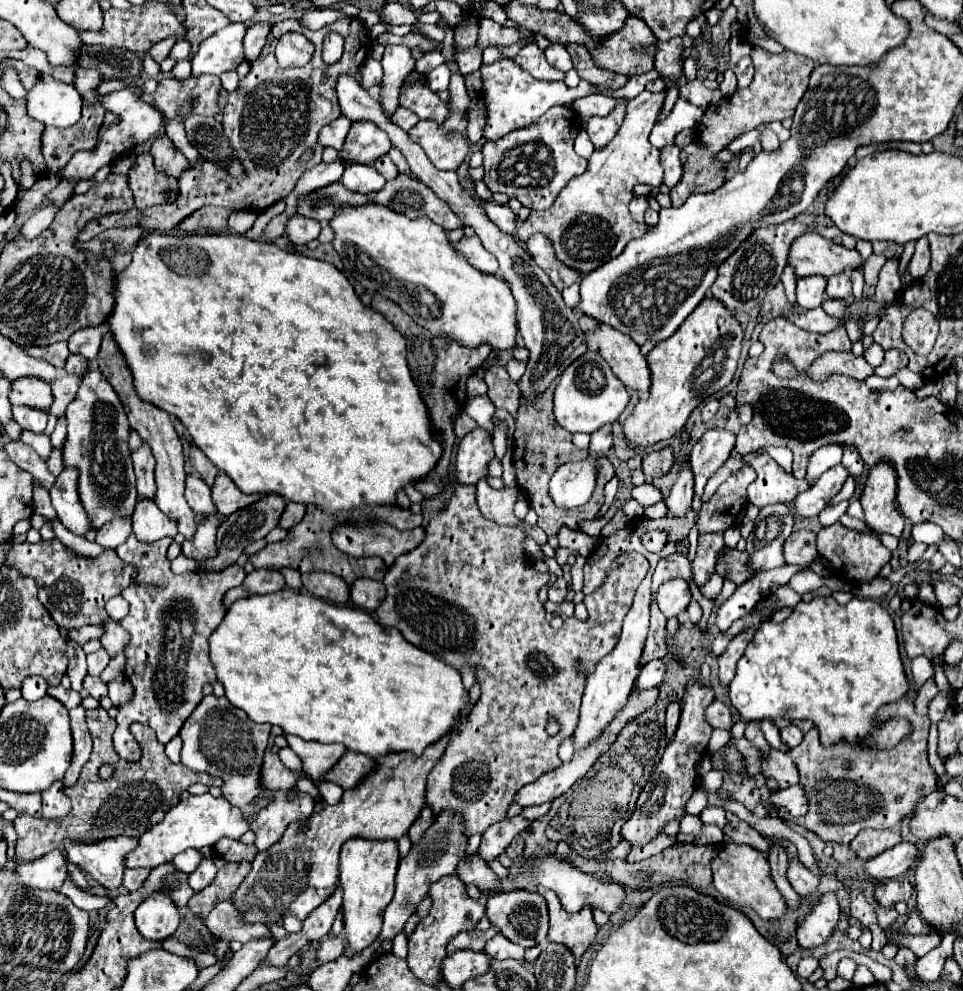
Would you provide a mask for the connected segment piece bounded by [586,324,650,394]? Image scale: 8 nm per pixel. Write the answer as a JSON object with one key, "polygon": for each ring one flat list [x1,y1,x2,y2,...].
{"polygon":[[600,324,598,330,586,334,586,340,588,348,598,352,610,364,612,372,628,390,638,394,650,392,650,366,646,366,646,356,630,336,608,324]]}

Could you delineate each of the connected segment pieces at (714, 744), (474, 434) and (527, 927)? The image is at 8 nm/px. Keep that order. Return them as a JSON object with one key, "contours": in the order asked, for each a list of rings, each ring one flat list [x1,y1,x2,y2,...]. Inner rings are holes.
{"contours":[[[714,730,708,744,708,756,714,756,722,746,726,746,728,744,728,738,730,738,730,732,728,730]],[[474,428,466,434,456,454,456,478,460,484,476,484,488,476,488,464,494,458,492,434,484,428]],[[528,890,498,892,488,898,486,916,494,926,500,928,500,932,508,940,520,944,522,948,532,948,544,942,548,934,548,908,546,908,546,900,538,892,528,892]]]}

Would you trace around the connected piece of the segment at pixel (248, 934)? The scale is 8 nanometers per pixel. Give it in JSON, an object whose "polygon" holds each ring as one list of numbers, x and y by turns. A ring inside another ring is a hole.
{"polygon":[[222,900,204,918,204,924,208,926,208,930,212,934,220,936,226,942,238,940,238,942,246,944,250,940,260,940,262,936,272,936,272,932,268,930,266,924,260,924,260,922,246,924,246,922,240,922,238,918,240,916,236,914,236,908,228,900]]}

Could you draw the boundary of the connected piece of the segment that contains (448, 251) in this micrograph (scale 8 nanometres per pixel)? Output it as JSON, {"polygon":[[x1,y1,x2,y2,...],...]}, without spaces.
{"polygon":[[380,204,368,206,344,206,330,220,334,228,334,250,344,260,344,268,366,288,372,292,380,292,390,300,398,302,400,308,414,318,416,324,428,328,434,336,450,336,460,346,476,348,480,344,490,344,496,350,512,350,516,348,518,334,518,318,516,318,516,300,510,292,506,280,494,274,482,274,458,252,444,228,438,228,434,222,426,218,410,220,404,214,392,212]]}

